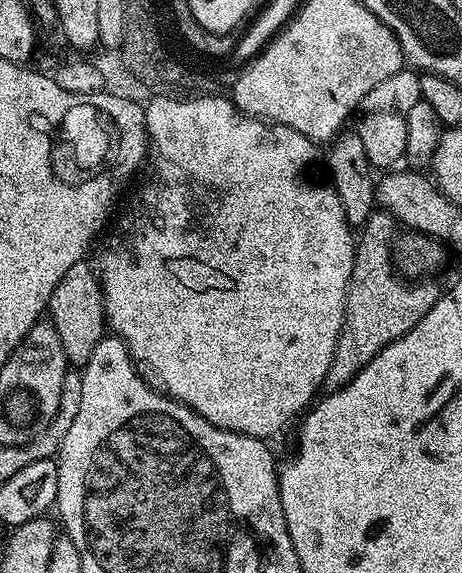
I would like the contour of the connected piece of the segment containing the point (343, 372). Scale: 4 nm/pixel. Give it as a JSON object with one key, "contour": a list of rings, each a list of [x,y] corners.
{"contour":[[[378,208],[357,235],[352,276],[346,289],[344,320],[324,383],[327,391],[347,386],[381,350],[388,348],[388,344],[412,332],[444,292],[443,287],[436,283],[426,282],[430,280],[405,282],[394,271],[394,258],[390,255],[394,246],[394,229],[396,223],[392,215]]]}

